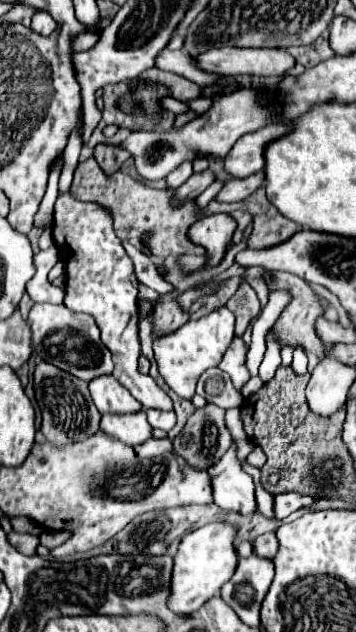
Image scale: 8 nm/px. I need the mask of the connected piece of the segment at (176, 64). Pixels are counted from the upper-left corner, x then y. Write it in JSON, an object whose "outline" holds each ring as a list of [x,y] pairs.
{"outline":[[[162,50],[162,54],[156,58],[156,66],[160,70],[168,70],[168,72],[174,72],[174,74],[180,74],[192,82],[196,82],[198,86],[204,86],[204,84],[216,84],[216,76],[196,68],[192,64],[192,60],[182,52],[182,50]]]}

